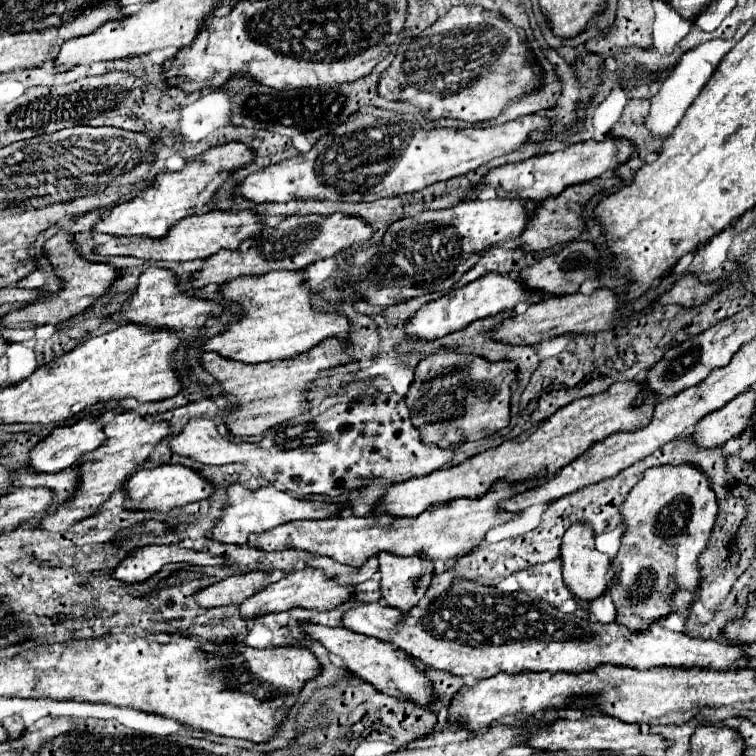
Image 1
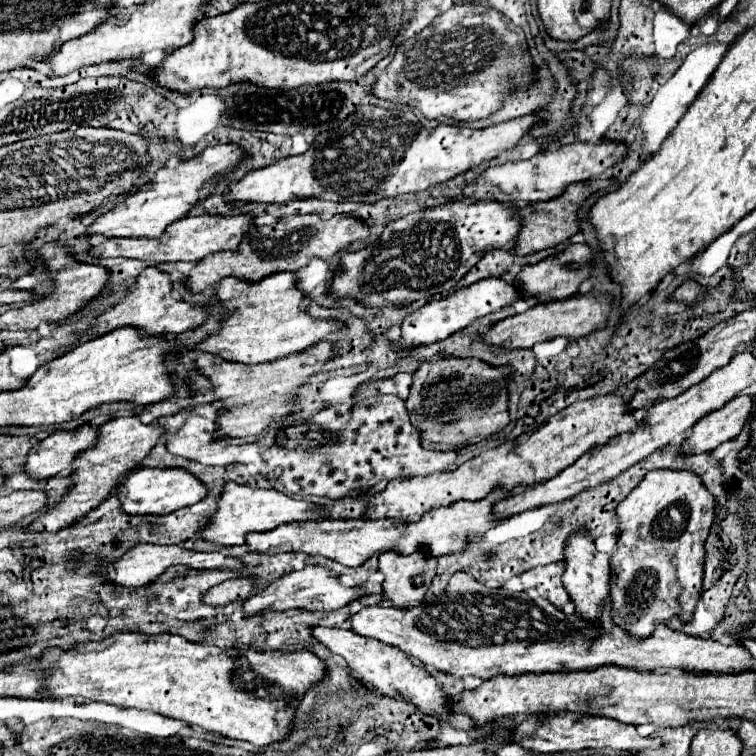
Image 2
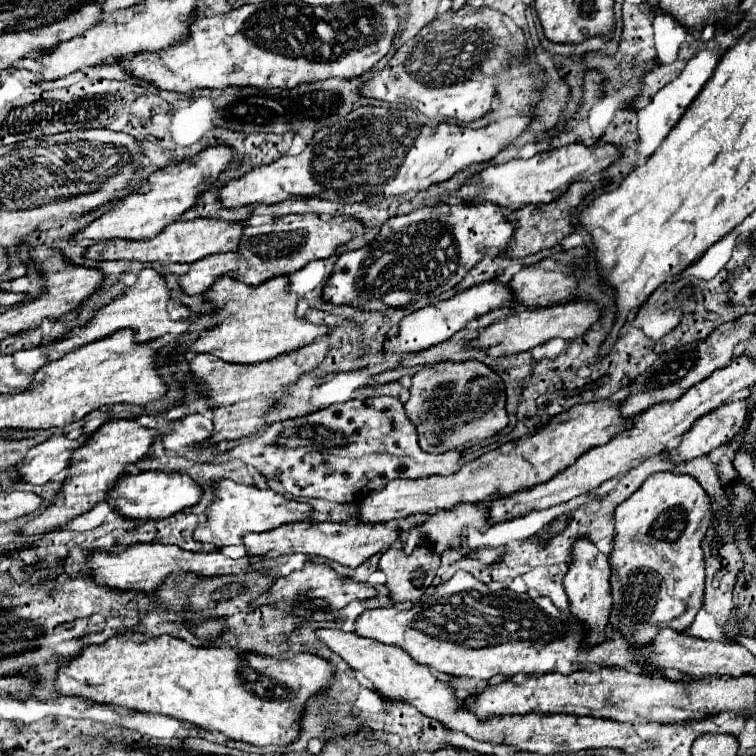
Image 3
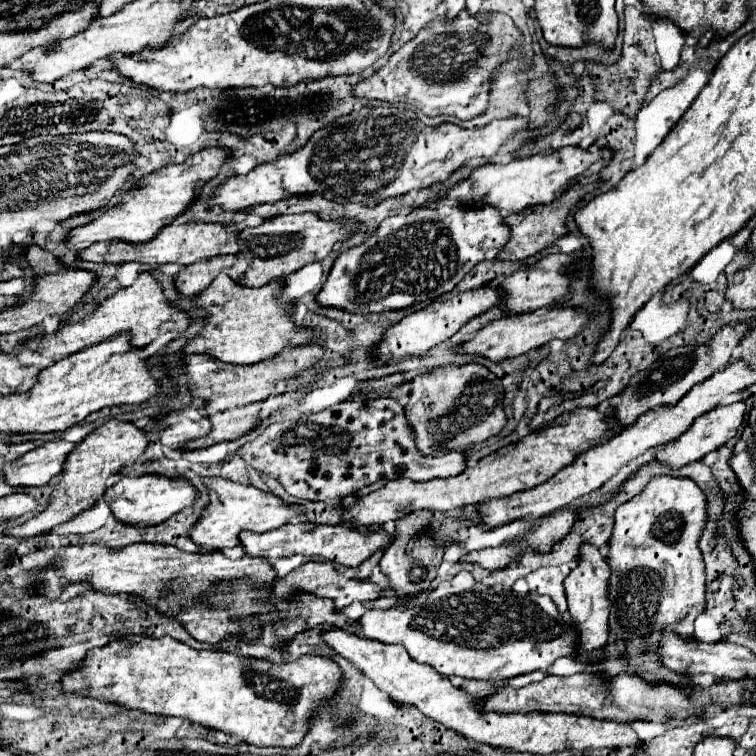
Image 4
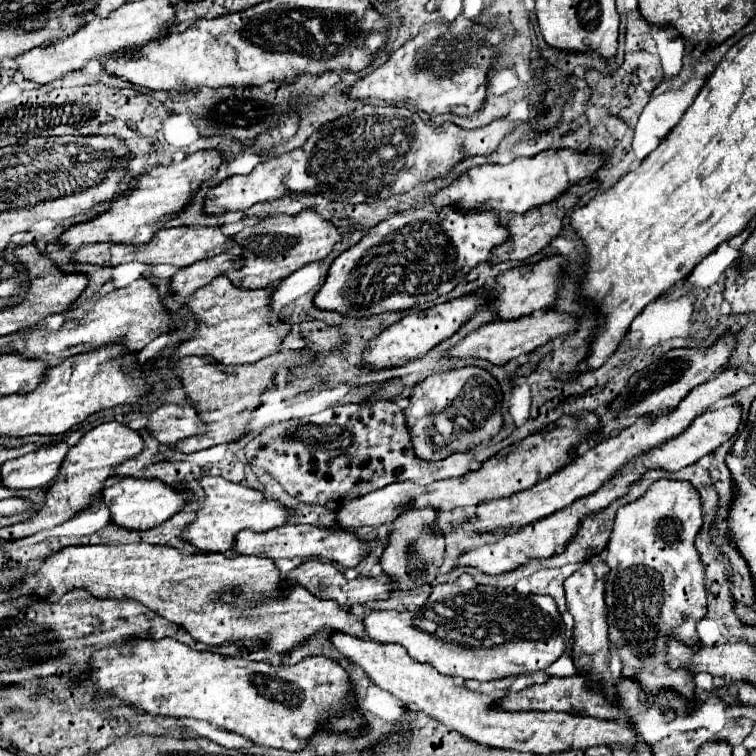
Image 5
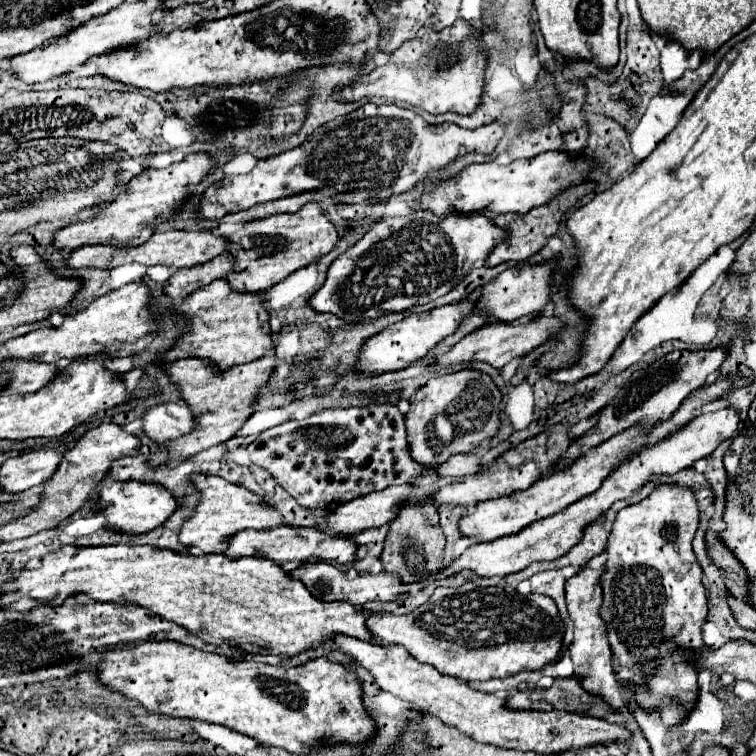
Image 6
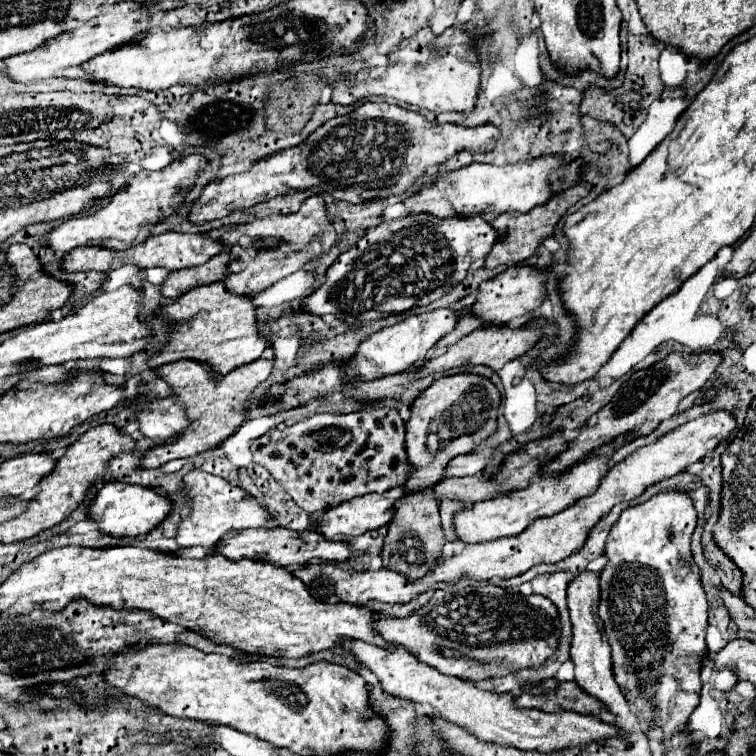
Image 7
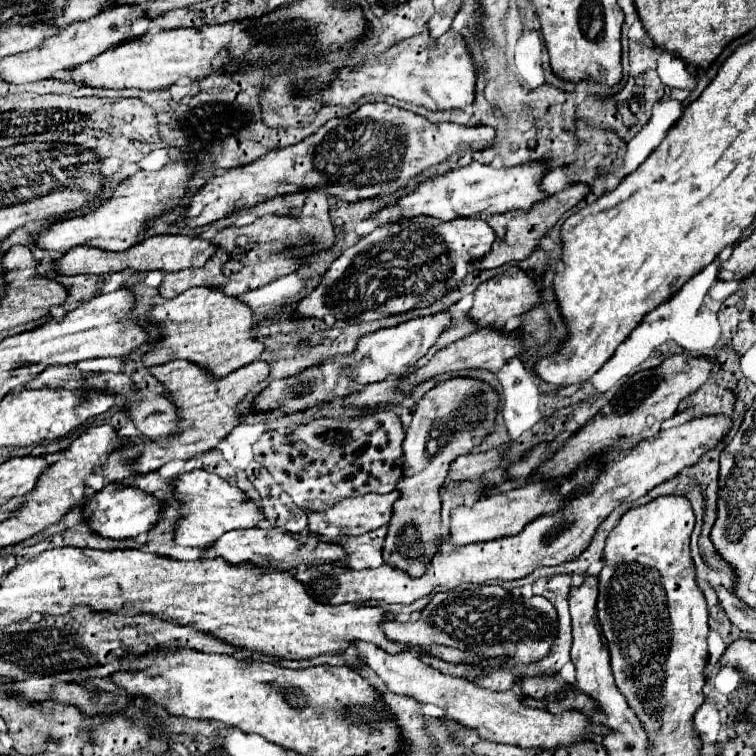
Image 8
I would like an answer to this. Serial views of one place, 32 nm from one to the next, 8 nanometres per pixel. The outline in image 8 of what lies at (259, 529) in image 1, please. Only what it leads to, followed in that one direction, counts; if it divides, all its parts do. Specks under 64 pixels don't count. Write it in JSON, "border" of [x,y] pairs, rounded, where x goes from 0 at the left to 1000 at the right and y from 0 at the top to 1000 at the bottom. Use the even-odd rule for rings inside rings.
{"border":[[[251,622],[233,632],[233,659],[241,664],[235,680],[230,717],[238,722],[267,722],[278,725],[296,704],[315,698],[336,698],[347,688],[347,672],[339,669],[315,643],[302,640],[286,627],[272,622]]]}

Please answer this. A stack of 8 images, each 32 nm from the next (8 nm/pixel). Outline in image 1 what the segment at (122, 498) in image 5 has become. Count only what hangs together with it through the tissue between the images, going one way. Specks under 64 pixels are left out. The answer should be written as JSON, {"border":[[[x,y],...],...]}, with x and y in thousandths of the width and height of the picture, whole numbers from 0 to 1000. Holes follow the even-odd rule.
{"border":[[[212,614],[206,619],[185,619],[175,635],[167,640],[167,651],[172,664],[167,664],[169,675],[214,675],[222,677],[233,669],[243,669],[249,664],[270,661],[286,651],[286,643],[275,638],[265,624],[241,616],[241,614]]]}

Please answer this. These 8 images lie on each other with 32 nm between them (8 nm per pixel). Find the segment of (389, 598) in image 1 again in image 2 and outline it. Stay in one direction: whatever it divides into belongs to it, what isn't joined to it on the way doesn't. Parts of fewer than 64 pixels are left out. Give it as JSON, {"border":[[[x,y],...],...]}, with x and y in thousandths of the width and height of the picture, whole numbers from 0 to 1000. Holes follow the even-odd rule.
{"border":[[[524,730],[503,733],[503,757],[508,759],[508,786],[511,794],[524,804],[553,802],[577,762],[577,741],[569,735],[556,735],[548,730],[542,735],[529,735]]]}

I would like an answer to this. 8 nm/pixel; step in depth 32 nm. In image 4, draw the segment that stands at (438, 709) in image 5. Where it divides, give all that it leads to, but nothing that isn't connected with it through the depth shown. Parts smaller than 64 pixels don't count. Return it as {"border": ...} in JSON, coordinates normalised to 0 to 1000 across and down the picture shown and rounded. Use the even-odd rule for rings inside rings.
{"border":[[[450,831],[431,833],[423,839],[426,847],[463,878],[468,878],[484,897],[489,897],[503,913],[508,913],[519,926],[550,934],[561,947],[579,952],[590,963],[614,971],[630,981],[643,981],[648,987],[667,987],[683,995],[701,997],[730,997],[743,992],[778,992],[778,989],[844,989],[849,979],[841,976],[841,968],[833,958],[788,952],[780,947],[757,947],[757,944],[635,944],[635,923],[608,915],[593,897],[585,897],[577,886],[563,878],[548,876],[534,857],[526,852],[505,852],[474,839],[455,836]]]}

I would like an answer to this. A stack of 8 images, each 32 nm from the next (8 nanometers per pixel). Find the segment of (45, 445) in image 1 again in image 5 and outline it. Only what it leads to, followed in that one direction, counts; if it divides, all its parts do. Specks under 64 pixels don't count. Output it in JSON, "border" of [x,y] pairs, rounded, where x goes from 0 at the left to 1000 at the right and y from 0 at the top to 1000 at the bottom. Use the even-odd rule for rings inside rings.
{"border":[[[71,585],[53,590],[21,608],[3,614],[3,638],[11,646],[58,646],[69,638],[69,630],[79,624],[85,603],[93,590],[87,585]]]}

